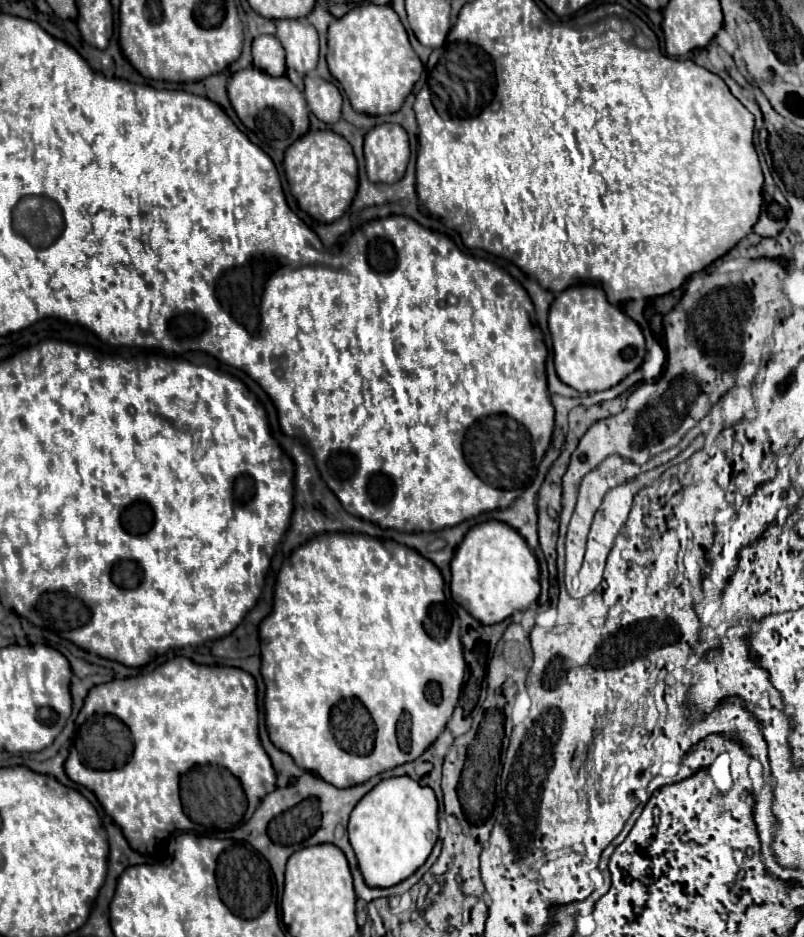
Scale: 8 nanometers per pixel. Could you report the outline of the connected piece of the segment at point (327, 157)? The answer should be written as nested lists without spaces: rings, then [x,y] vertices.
[[[331,130],[307,132],[301,140],[295,140],[285,150],[283,168],[289,190],[297,198],[299,208],[319,222],[337,220],[357,192],[357,160],[353,156],[353,148],[343,136]]]

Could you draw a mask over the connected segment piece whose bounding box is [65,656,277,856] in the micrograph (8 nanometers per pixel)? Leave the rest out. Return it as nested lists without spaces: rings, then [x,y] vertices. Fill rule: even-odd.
[[[183,656],[171,658],[151,672],[93,686],[77,716],[77,724],[83,724],[79,734],[85,750],[81,750],[83,754],[78,754],[75,747],[70,749],[65,762],[65,772],[75,784],[87,786],[95,792],[105,812],[123,830],[123,836],[127,838],[129,846],[143,856],[153,856],[161,842],[167,840],[173,832],[212,836],[213,832],[205,827],[203,830],[198,828],[185,816],[181,808],[179,776],[191,766],[219,764],[231,770],[241,780],[241,786],[245,788],[249,806],[253,806],[253,810],[265,794],[277,788],[277,770],[273,768],[273,762],[269,760],[265,748],[259,742],[255,680],[249,672],[241,668],[195,664],[193,660]]]

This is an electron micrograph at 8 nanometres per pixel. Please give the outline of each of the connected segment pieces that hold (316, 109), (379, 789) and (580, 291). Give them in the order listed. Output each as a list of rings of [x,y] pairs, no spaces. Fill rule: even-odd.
[[[315,72],[305,76],[305,98],[309,110],[323,120],[325,124],[333,124],[341,118],[341,94],[335,84],[319,78]]]
[[[411,776],[381,780],[351,812],[349,842],[359,860],[367,886],[389,888],[409,878],[429,858],[439,832],[439,804],[435,790]]]
[[[569,286],[549,308],[555,370],[561,382],[577,392],[599,392],[635,372],[645,356],[645,338],[635,320],[607,302],[599,286]]]

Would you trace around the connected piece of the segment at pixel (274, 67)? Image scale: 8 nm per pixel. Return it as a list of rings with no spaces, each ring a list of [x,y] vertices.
[[[261,34],[253,40],[253,66],[269,76],[285,74],[285,50],[273,34]]]

